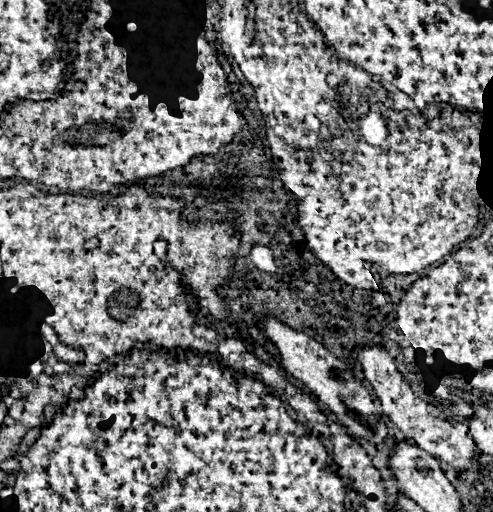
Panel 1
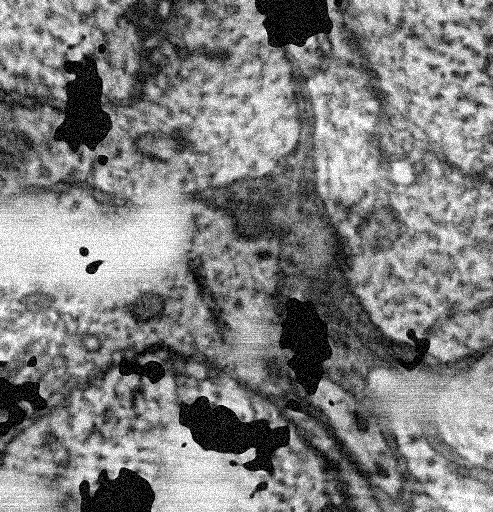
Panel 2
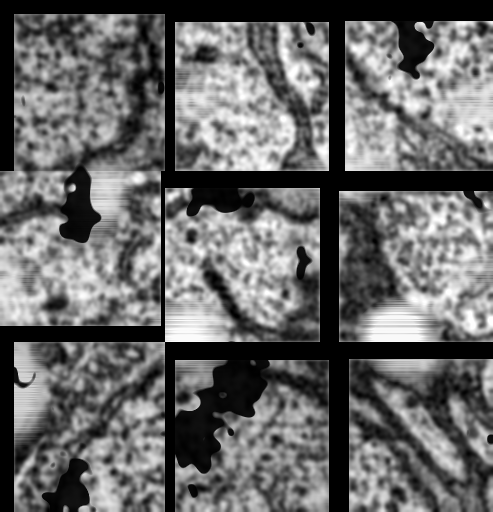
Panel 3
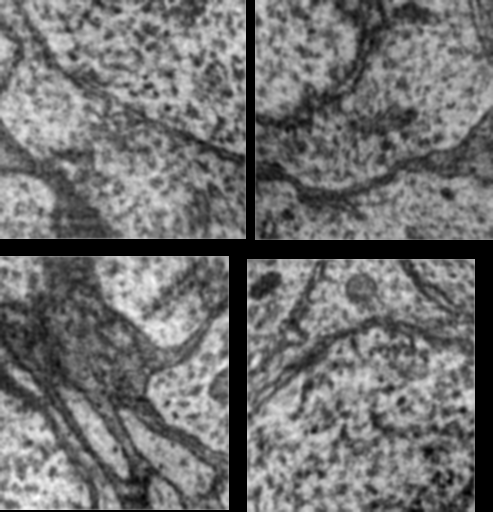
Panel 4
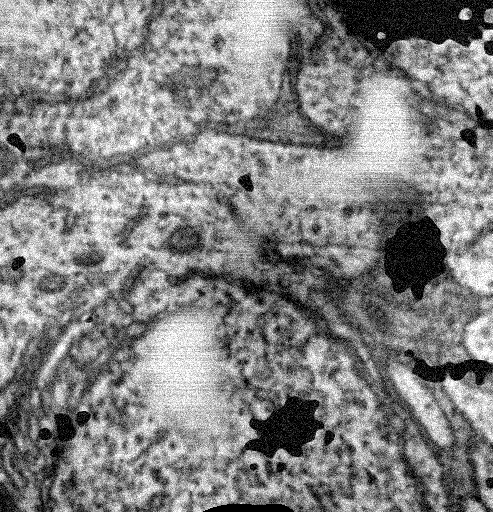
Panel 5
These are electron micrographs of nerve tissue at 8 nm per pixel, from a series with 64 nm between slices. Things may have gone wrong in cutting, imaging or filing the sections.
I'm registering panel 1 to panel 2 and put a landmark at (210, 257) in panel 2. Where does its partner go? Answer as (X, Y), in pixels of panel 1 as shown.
(180, 237)

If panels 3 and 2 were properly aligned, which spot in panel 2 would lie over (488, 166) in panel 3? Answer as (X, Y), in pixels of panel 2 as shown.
(452, 166)

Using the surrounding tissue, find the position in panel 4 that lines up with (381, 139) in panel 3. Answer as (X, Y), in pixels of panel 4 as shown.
(67, 109)

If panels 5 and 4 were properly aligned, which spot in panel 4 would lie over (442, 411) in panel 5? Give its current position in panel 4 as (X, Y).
(128, 457)

